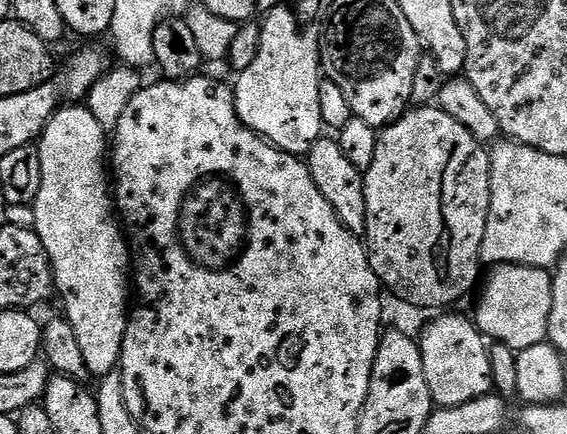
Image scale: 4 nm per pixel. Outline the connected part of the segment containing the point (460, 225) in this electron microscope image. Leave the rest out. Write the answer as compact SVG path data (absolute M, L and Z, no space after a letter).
M414 107L403 113L394 124L385 126L385 128L378 133L376 153L372 155L372 163L366 170L364 170L364 199L366 200L366 232L364 234L364 244L366 246L366 253L370 256L370 266L375 275L378 276L379 282L381 282L385 288L387 285L387 287L390 288L400 300L407 301L408 304L415 305L418 309L438 309L434 311L442 311L447 307L450 307L445 307L445 305L450 305L453 301L460 300L474 284L476 284L475 286L479 284L478 269L480 270L480 247L482 246L482 240L484 239L486 220L488 219L488 207L490 206L490 154L484 148L483 142L477 141L477 139L468 131L468 127L460 127L460 123L456 123L456 119L452 119L452 115L448 115L443 109L437 107Z

